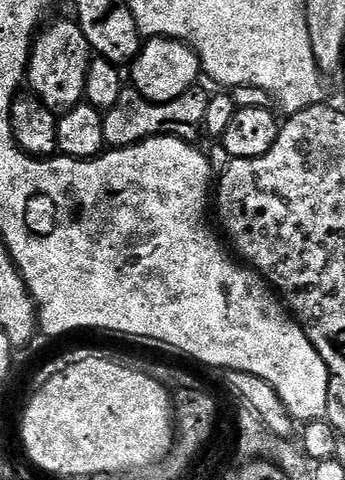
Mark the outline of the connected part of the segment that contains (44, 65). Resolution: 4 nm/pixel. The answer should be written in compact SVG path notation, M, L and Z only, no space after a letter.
M60 19L52 24L49 22L37 34L32 44L32 56L28 59L26 76L27 82L32 82L31 94L39 97L46 109L57 113L69 111L85 102L86 73L94 58L90 41L86 41L86 33L82 33L79 23L68 19Z

